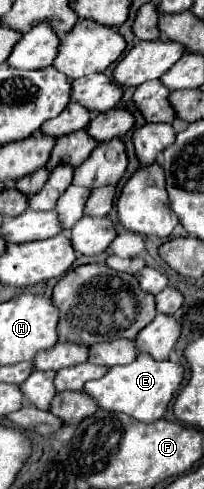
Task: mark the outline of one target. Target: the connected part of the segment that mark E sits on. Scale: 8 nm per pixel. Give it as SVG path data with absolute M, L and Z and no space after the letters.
M144 353L138 355L136 361L128 365L116 365L108 369L108 373L100 379L88 381L84 391L90 393L100 409L106 411L120 411L138 421L154 423L164 417L168 403L172 401L174 393L180 389L184 381L184 367L174 361L156 361Z

